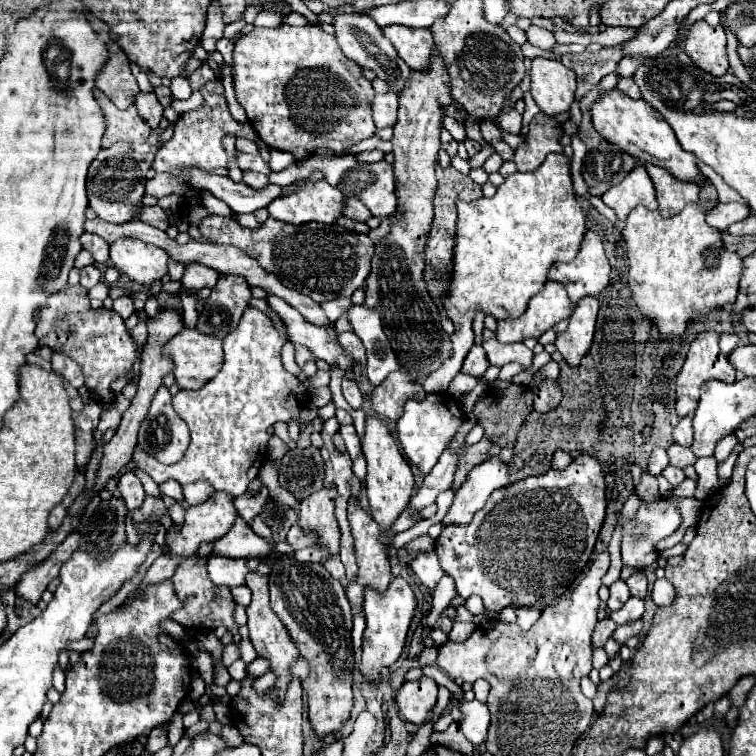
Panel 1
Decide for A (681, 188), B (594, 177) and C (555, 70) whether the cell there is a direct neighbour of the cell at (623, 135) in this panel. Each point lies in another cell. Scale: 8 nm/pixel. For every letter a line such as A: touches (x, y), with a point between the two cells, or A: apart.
A: touches (671, 173)
B: touches (630, 154)
C: apart

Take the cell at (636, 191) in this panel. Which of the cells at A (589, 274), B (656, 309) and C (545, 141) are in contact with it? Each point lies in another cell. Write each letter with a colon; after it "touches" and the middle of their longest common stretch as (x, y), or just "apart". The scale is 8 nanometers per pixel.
A: apart
B: touches (638, 205)
C: apart

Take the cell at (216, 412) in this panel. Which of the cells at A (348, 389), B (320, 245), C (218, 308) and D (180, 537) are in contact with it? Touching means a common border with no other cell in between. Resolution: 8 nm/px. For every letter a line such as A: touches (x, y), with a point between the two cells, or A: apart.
A: apart
B: apart
C: touches (238, 323)
D: touches (226, 492)

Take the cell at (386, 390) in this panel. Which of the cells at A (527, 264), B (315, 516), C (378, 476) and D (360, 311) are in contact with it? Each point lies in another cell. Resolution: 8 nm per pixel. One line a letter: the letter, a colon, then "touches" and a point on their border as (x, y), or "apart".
A: touches (423, 387)
B: apart
C: touches (380, 416)
D: touches (387, 375)

